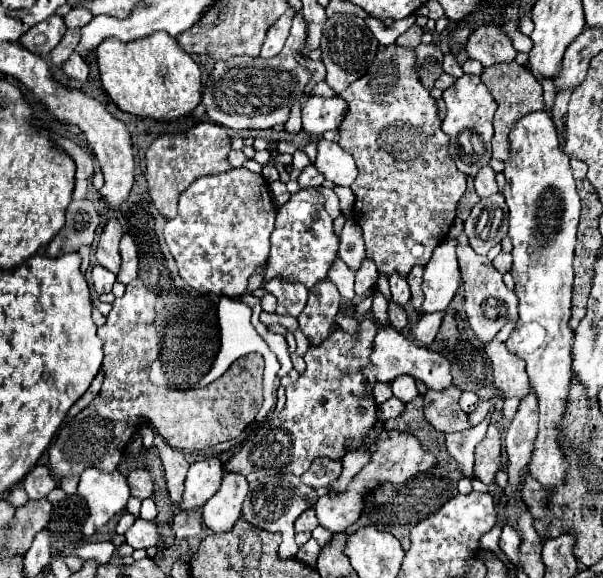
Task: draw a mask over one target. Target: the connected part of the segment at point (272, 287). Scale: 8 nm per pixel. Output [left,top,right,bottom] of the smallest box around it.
[265,277,309,317]

